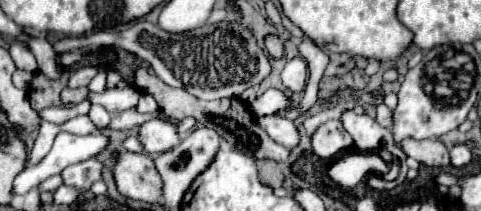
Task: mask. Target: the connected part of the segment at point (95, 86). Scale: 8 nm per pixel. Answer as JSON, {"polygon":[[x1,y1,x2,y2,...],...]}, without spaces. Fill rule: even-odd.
{"polygon":[[99,71,93,81,89,83,89,91,95,91,95,93,103,93,107,89,107,71]]}

